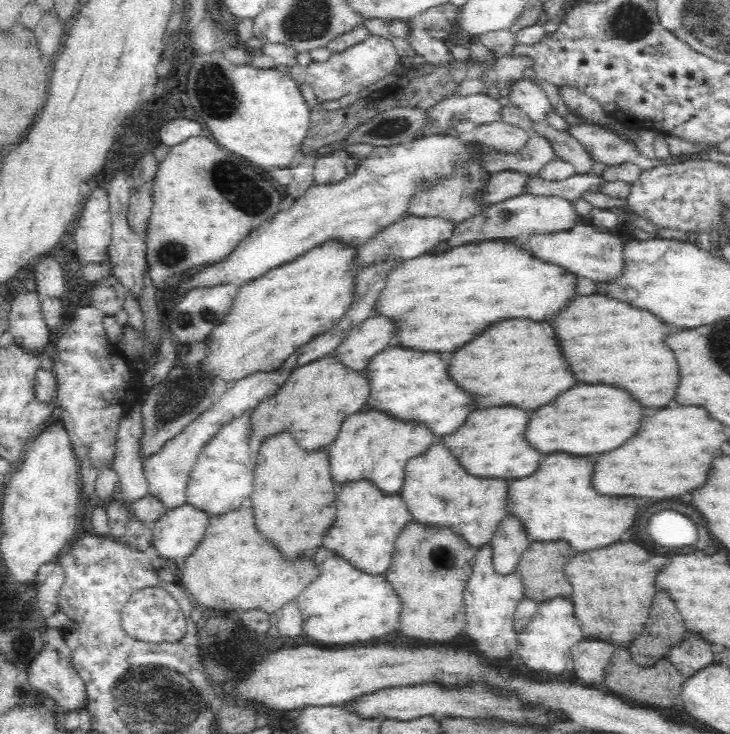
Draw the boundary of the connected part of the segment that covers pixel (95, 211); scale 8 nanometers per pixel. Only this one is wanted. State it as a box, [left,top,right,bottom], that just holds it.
[69,187,113,264]

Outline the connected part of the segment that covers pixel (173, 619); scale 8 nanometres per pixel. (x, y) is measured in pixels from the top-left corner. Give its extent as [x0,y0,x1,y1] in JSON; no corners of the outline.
[120,587,188,644]

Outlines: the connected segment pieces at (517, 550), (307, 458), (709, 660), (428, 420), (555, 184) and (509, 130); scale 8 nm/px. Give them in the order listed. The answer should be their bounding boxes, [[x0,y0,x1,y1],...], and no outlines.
[[489,515,529,577],[252,435,338,562],[666,634,713,679],[363,346,472,439],[528,173,610,202],[472,121,530,154]]

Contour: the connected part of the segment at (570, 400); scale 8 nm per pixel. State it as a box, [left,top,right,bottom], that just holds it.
[524,384,640,456]

